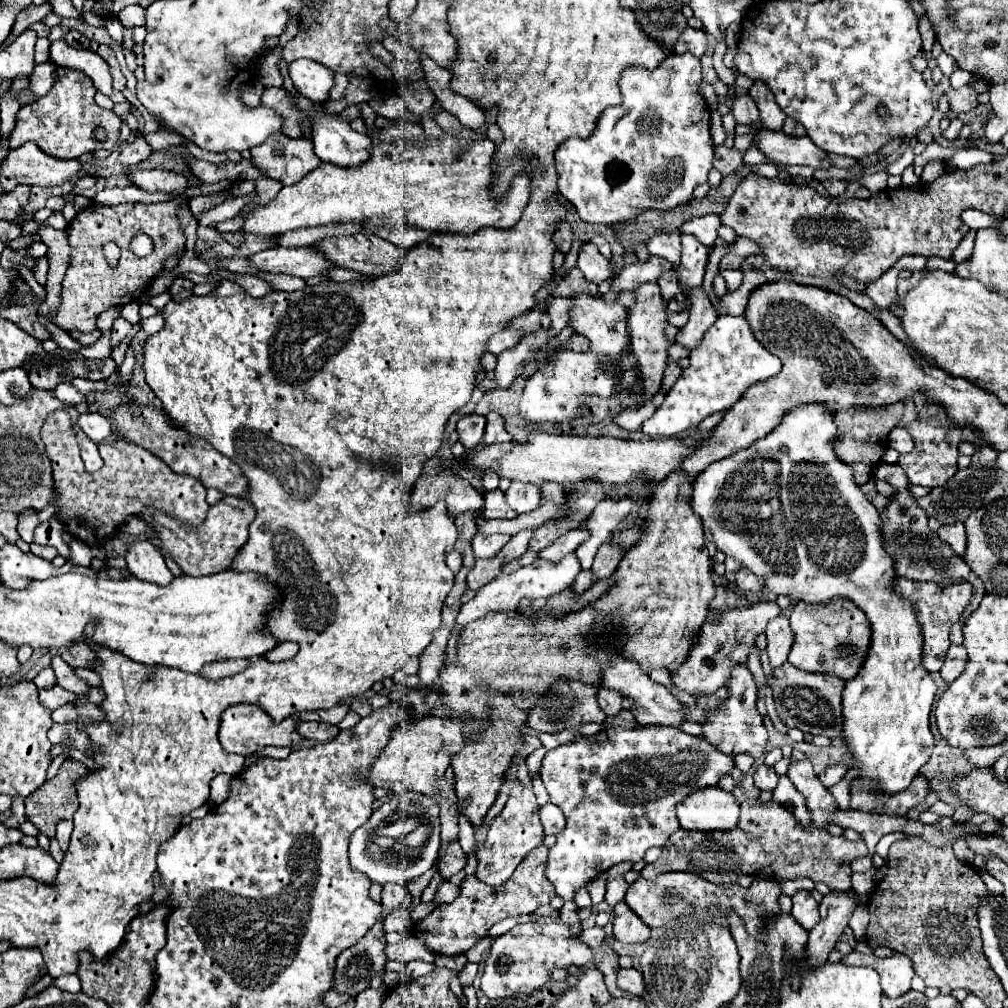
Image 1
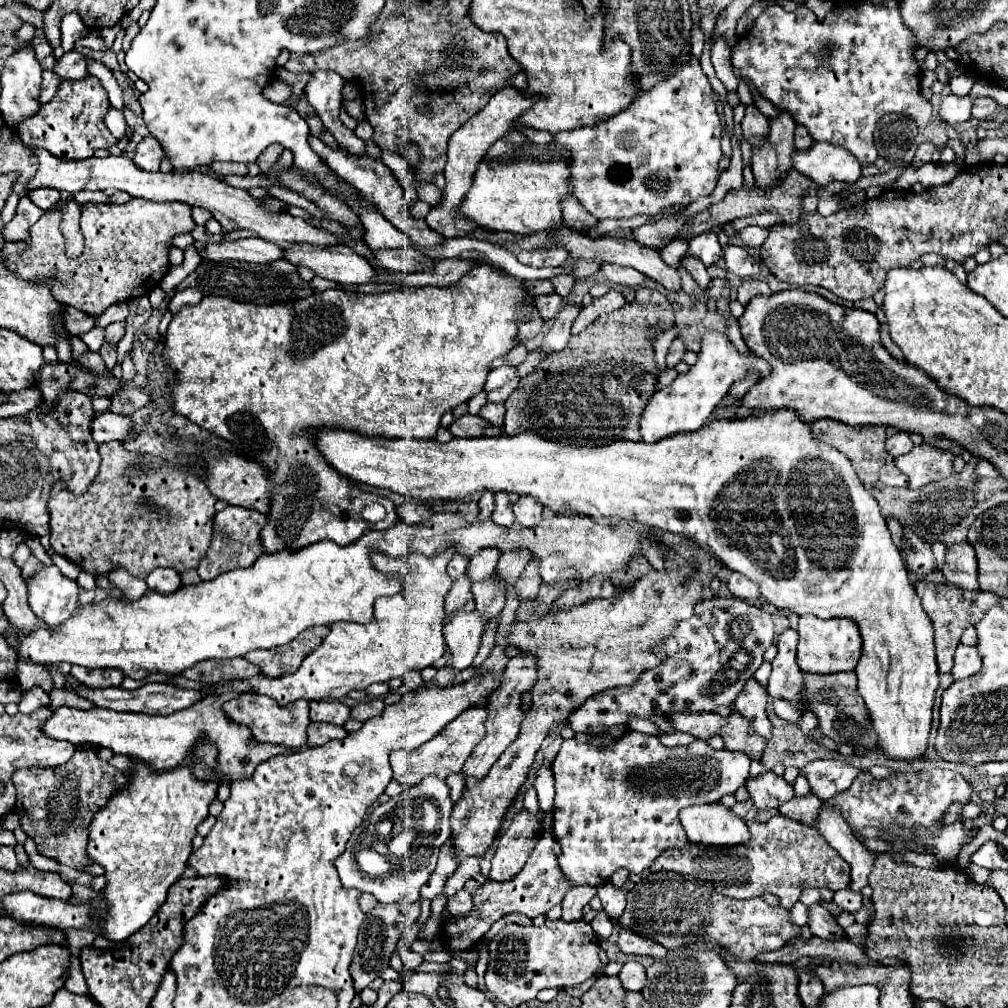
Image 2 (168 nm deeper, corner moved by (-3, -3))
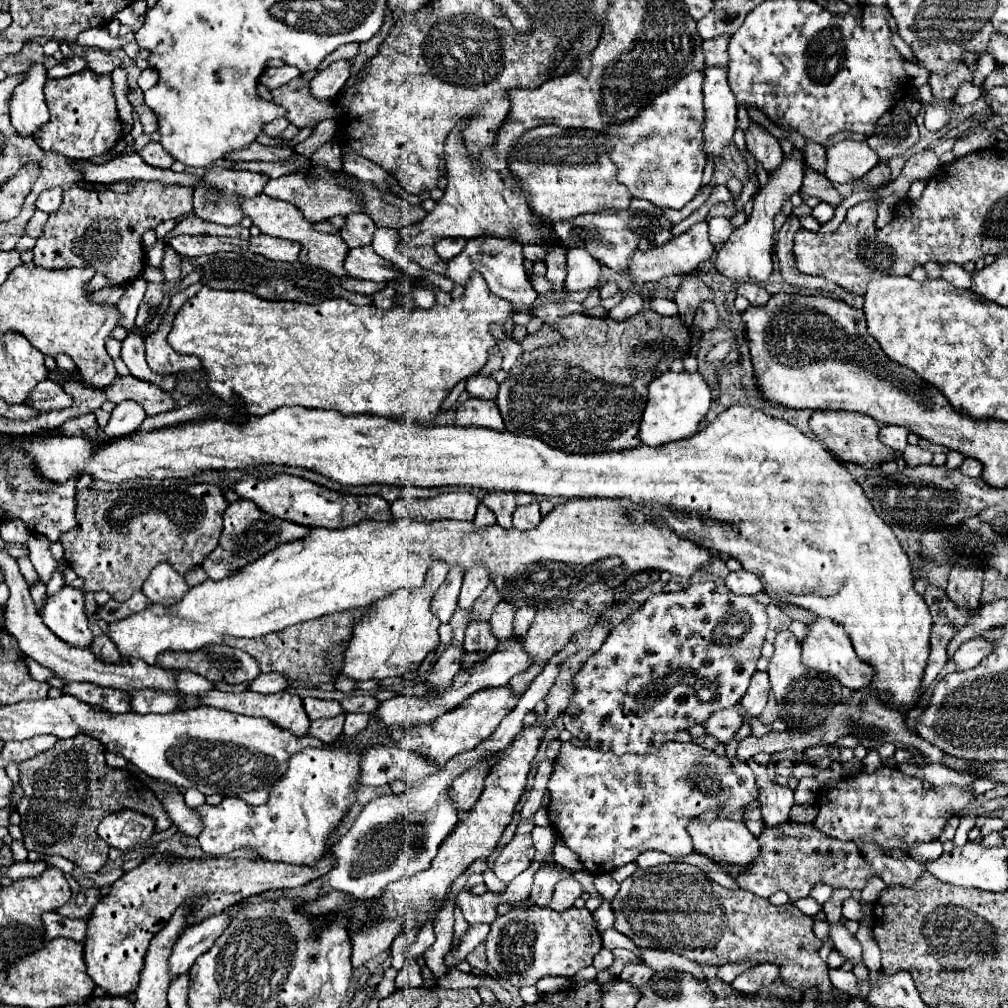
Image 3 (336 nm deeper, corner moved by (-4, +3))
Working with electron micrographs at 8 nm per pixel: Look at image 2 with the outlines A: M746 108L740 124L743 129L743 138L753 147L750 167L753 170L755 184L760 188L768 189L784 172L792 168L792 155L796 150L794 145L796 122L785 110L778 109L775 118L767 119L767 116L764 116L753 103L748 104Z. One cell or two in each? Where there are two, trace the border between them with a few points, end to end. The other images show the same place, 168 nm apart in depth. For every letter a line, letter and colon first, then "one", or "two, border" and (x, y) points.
A: two, border (769, 119), (765, 136), (761, 143), (753, 148)

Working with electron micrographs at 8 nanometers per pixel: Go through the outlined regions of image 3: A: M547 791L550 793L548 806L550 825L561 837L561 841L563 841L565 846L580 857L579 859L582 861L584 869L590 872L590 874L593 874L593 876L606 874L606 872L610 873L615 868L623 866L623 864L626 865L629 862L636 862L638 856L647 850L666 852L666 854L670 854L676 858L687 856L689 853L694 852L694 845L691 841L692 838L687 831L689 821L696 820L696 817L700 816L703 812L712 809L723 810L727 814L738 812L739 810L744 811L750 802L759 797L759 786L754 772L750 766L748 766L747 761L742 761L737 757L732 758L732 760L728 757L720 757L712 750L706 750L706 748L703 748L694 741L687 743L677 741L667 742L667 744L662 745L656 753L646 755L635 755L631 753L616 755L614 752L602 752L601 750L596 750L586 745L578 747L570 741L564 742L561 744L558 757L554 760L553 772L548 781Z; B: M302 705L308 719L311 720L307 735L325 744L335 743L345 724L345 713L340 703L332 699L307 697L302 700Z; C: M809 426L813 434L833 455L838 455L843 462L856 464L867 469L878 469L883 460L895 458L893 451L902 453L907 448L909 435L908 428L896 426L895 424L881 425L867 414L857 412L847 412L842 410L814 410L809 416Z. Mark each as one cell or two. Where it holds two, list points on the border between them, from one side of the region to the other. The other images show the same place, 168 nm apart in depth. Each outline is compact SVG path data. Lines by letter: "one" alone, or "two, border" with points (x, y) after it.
A: one
B: two, border (342, 713), (326, 717), (311, 721)
C: two, border (881, 425), (877, 432), (877, 437), (893, 450)

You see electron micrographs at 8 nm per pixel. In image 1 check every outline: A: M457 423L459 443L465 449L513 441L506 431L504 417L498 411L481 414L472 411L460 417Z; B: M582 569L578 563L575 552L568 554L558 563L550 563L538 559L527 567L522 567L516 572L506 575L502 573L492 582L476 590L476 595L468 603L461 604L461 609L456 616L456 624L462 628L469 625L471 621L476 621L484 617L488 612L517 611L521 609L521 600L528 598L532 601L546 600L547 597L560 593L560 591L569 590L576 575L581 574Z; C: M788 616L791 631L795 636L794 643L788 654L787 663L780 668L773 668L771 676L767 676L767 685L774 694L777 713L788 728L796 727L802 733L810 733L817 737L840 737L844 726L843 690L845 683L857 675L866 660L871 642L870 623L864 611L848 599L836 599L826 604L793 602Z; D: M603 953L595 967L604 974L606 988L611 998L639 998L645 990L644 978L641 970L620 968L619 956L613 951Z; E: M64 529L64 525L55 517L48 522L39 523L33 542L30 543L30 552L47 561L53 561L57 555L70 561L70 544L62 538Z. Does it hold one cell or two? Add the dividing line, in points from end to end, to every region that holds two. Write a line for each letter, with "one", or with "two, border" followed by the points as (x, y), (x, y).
A: two, border (483, 413), (485, 426), (482, 438), (478, 443), (479, 445)
B: one
C: two, border (787, 662), (789, 661), (796, 667), (810, 672), (832, 673), (846, 681)
D: two, border (621, 968), (616, 974), (617, 986), (639, 996)
E: two, border (33, 542), (44, 545), (49, 544), (57, 550), (58, 554)

